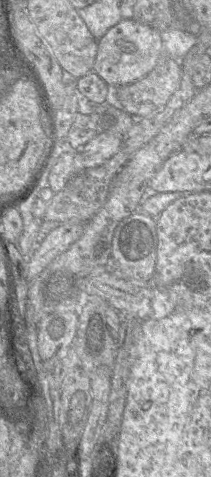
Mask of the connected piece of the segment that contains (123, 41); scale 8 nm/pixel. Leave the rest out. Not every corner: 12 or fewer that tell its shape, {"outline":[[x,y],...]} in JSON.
{"outline":[[122,19],[99,39],[93,71],[109,85],[148,75],[161,32]]}

